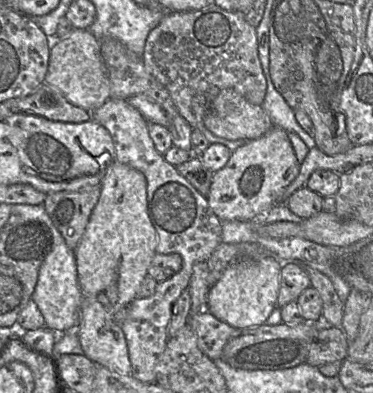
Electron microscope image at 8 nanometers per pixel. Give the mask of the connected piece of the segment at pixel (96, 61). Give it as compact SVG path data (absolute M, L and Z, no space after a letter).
M73 28L68 37L53 41L44 82L57 88L71 104L89 113L110 98L109 75L100 52L99 40L89 29Z

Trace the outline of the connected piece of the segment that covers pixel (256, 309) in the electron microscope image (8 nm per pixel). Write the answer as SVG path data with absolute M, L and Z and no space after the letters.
M273 257L234 262L210 288L206 309L234 328L244 329L265 324L271 312L277 307L280 273L281 264Z

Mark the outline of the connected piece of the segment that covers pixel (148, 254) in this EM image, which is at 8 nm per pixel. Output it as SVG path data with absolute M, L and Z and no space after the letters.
M114 160L107 168L99 185L100 196L91 212L85 232L75 248L78 282L82 293L78 336L83 354L98 366L104 366L121 375L131 375L128 346L115 314L138 297L143 279L156 253L157 233L147 208L146 178L142 172Z

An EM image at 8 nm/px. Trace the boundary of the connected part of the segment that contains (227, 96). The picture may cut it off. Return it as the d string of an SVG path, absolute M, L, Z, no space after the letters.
M231 88L219 92L203 123L214 135L228 140L256 139L274 126L261 105L249 102Z

